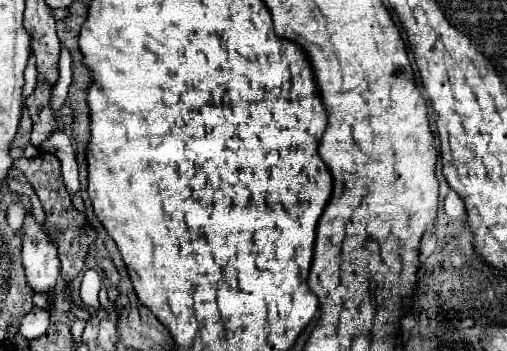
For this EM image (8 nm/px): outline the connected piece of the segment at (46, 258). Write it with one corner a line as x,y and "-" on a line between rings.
29,214
23,222
23,268
27,284
35,294
47,298
47,308
55,306
55,286
61,272
57,246

